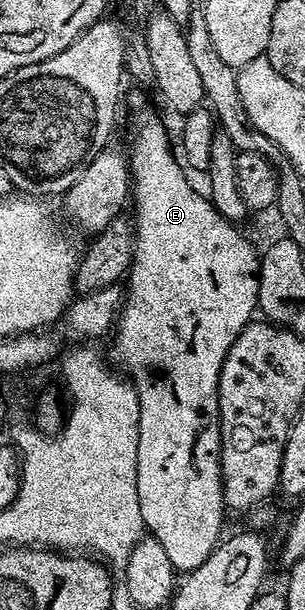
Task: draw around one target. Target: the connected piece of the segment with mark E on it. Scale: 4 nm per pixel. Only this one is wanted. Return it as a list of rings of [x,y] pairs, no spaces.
[[[146,105],[142,107],[134,115],[134,152],[129,152],[128,162],[130,165],[130,178],[132,180],[132,207],[134,203],[135,215],[132,215],[132,222],[134,225],[134,260],[130,263],[128,272],[128,282],[124,287],[124,302],[122,305],[122,313],[118,316],[116,330],[113,332],[112,340],[114,339],[114,359],[113,362],[121,368],[123,372],[130,371],[128,374],[129,382],[134,384],[138,391],[138,404],[140,405],[140,429],[138,430],[138,496],[140,497],[140,517],[142,518],[142,526],[156,541],[160,541],[160,546],[163,547],[164,553],[168,553],[168,561],[172,561],[175,572],[185,573],[187,571],[195,571],[200,565],[204,565],[204,561],[208,561],[208,557],[213,553],[215,547],[218,546],[220,540],[223,538],[224,530],[222,531],[222,511],[224,512],[224,500],[222,498],[222,434],[220,433],[220,409],[218,408],[218,378],[220,377],[220,369],[224,365],[224,357],[228,353],[228,349],[232,349],[232,345],[236,341],[236,337],[240,332],[246,328],[246,324],[255,318],[256,308],[258,305],[258,264],[260,262],[259,248],[254,248],[240,232],[238,227],[229,219],[224,218],[220,212],[214,207],[213,203],[205,194],[202,195],[196,188],[190,184],[190,179],[186,176],[188,174],[187,168],[180,162],[179,156],[174,156],[172,148],[172,140],[170,134],[166,132],[166,126],[162,124],[162,116],[153,106]]]

